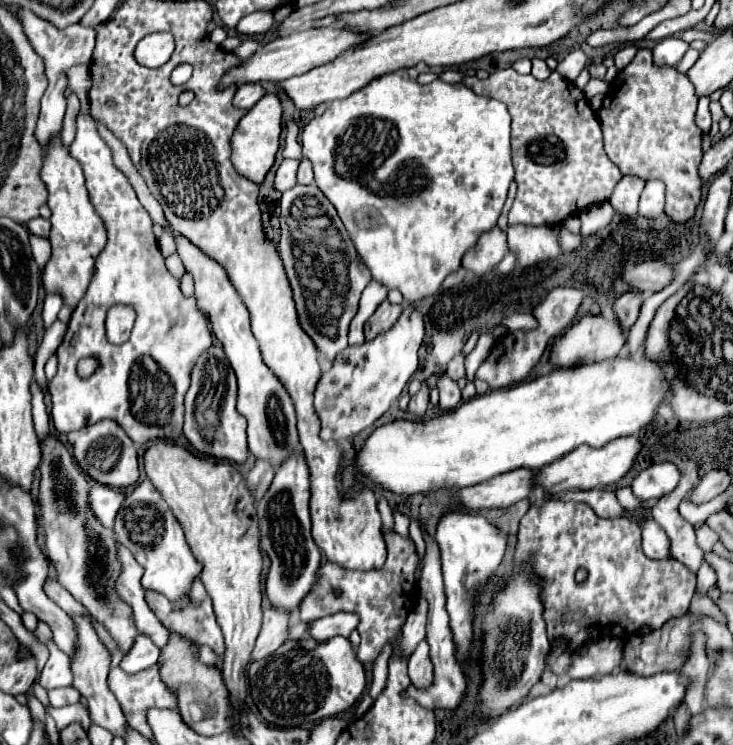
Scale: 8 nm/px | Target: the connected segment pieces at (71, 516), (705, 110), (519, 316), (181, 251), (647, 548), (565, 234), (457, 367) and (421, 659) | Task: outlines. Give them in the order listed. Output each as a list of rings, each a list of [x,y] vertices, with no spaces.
[[[49,437],[45,443],[41,443],[41,455],[41,523],[47,535],[47,553],[57,565],[59,581],[69,593],[73,593],[73,597],[77,597],[77,601],[81,601],[91,611],[93,617],[97,617],[109,629],[109,633],[117,639],[119,647],[127,653],[133,645],[133,639],[137,637],[137,629],[133,627],[129,607],[119,601],[113,591],[113,583],[119,573],[113,531],[97,525],[93,513],[89,513],[89,477],[81,473],[67,447],[59,439]]]
[[[702,96],[699,98],[697,105],[695,122],[704,133],[708,133],[712,125],[712,117],[709,110],[709,103],[709,97]]]
[[[511,313],[511,315],[503,317],[501,325],[509,331],[517,331],[517,329],[533,329],[537,323],[529,313]]]
[[[165,227],[165,233],[169,233],[173,237],[173,241],[177,245],[177,255],[181,257],[185,271],[193,275],[193,281],[195,281],[193,297],[197,301],[197,309],[203,311],[205,317],[209,319],[209,325],[211,325],[215,337],[221,341],[225,355],[237,375],[237,383],[239,383],[237,411],[249,423],[249,427],[247,427],[249,451],[253,453],[255,459],[263,459],[273,469],[279,469],[299,447],[293,401],[289,399],[281,381],[263,363],[259,345],[249,327],[249,311],[245,309],[239,293],[233,289],[225,269],[217,261],[213,261],[207,253],[203,253],[197,245],[193,245],[187,237],[173,231],[171,227]]]
[[[639,517],[639,527],[643,531],[643,551],[651,559],[663,559],[669,557],[669,539],[665,531],[659,527],[659,523],[651,517]]]
[[[561,227],[559,231],[559,245],[563,251],[573,251],[581,245],[581,237],[579,235],[573,235],[567,227]]]
[[[457,355],[457,357],[453,357],[453,359],[449,361],[449,365],[447,365],[447,375],[449,375],[453,381],[459,381],[459,379],[465,379],[465,377],[467,377],[461,355]]]
[[[421,641],[415,649],[415,653],[409,657],[409,677],[411,677],[411,683],[417,689],[431,687],[431,683],[433,683],[433,665],[429,661],[427,641]]]

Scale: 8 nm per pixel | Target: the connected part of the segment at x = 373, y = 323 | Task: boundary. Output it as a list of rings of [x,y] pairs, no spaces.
[[[383,301],[379,305],[379,309],[371,315],[371,319],[365,323],[365,339],[371,341],[379,333],[385,333],[389,327],[393,327],[397,317],[401,315],[401,309],[403,309],[401,305],[393,305],[389,301]]]

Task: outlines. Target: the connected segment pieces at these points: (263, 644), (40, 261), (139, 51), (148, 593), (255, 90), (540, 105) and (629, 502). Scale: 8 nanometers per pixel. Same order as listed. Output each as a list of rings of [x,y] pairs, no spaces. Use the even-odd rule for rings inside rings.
[[[273,607],[265,609],[263,627],[261,627],[261,633],[257,637],[257,643],[251,655],[253,661],[261,661],[269,657],[273,651],[279,649],[281,643],[285,643],[289,621],[291,621],[289,613],[281,613],[279,609],[273,609]]]
[[[29,235],[31,239],[31,247],[33,247],[33,257],[37,261],[37,265],[43,269],[45,261],[49,259],[49,253],[51,253],[51,243],[45,239],[45,237],[39,237],[39,235]]]
[[[153,33],[139,41],[135,49],[135,59],[139,65],[155,69],[169,61],[173,53],[173,35],[171,33]]]
[[[199,577],[193,579],[191,583],[191,589],[185,597],[177,599],[177,601],[171,601],[167,599],[165,595],[161,593],[155,593],[151,589],[145,589],[145,601],[149,605],[149,609],[155,613],[155,617],[175,635],[181,635],[193,643],[199,643],[199,645],[209,645],[217,655],[223,655],[225,653],[225,641],[223,641],[223,631],[221,627],[217,625],[217,619],[215,619],[215,611],[211,607],[211,599],[207,595],[207,591],[197,591],[195,593],[195,583],[201,583]]]
[[[261,83],[241,85],[235,99],[233,99],[233,105],[241,107],[241,109],[251,109],[263,95],[265,95],[265,89],[261,87]]]
[[[503,69],[491,73],[485,81],[477,77],[463,77],[461,81],[477,95],[499,99],[507,105],[511,113],[511,143],[513,143],[513,165],[515,165],[515,181],[517,195],[513,207],[509,211],[509,225],[561,225],[577,211],[585,211],[591,205],[607,203],[617,181],[621,181],[621,173],[617,165],[609,161],[603,153],[603,135],[601,125],[593,109],[589,107],[587,97],[575,83],[563,79],[557,71],[553,71],[545,81],[535,79],[533,75],[519,75],[513,69]]]
[[[629,487],[617,489],[617,491],[615,491],[615,495],[617,495],[617,501],[621,503],[621,507],[625,507],[625,509],[637,509],[637,507],[639,507],[639,509],[643,509],[643,507],[647,507],[647,509],[651,511],[651,509],[653,509],[653,505],[657,503],[657,499],[647,499],[647,501],[637,499]]]

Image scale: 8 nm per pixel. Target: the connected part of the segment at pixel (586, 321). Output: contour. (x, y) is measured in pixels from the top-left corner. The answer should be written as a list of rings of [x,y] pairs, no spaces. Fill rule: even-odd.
[[[587,315],[581,317],[581,321],[575,323],[561,339],[555,341],[551,351],[551,361],[555,361],[557,367],[605,361],[617,357],[625,343],[627,343],[627,331],[621,327],[621,323],[615,317],[607,319],[603,315]]]

